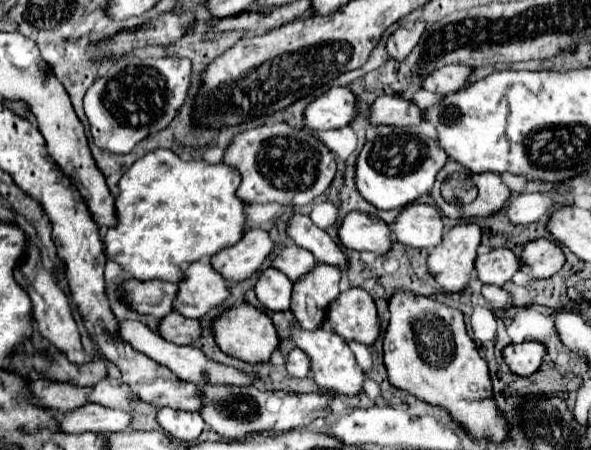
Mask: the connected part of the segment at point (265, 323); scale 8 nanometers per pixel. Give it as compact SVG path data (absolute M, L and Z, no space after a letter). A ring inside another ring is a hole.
M238 303L230 307L228 311L224 311L220 317L216 317L212 321L212 335L214 335L216 345L226 355L242 359L246 363L264 363L270 359L270 353L278 347L278 335L272 325L272 319L264 311L248 303Z

